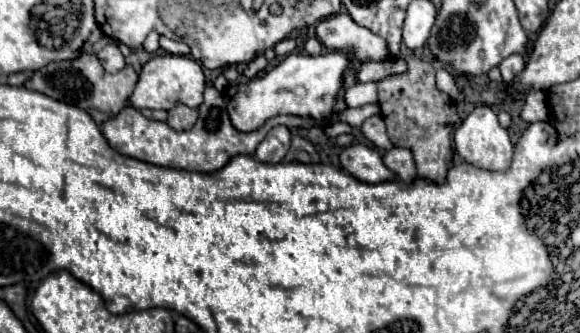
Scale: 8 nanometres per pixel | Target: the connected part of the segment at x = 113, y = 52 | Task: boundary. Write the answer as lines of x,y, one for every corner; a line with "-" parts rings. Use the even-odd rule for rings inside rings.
106,45
100,53
98,53
98,59
102,63
102,67
108,71
108,73
116,73
120,71
126,63
124,63
124,55
120,53
118,45

